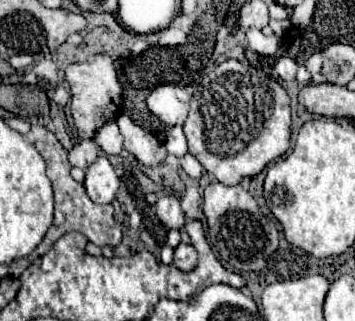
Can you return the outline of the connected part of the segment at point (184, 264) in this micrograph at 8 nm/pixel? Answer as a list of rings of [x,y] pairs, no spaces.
[[[179,244],[175,248],[175,258],[173,258],[173,264],[183,270],[183,272],[189,272],[197,266],[197,250],[191,246],[191,244]]]

